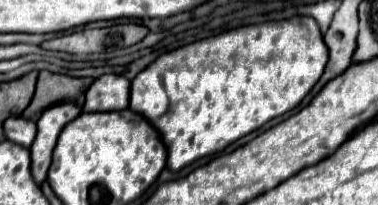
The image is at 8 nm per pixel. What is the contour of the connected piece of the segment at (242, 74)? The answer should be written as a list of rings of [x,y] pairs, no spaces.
[[[296,16],[282,22],[264,22],[256,26],[242,26],[224,34],[188,44],[162,60],[144,68],[130,88],[130,110],[140,112],[152,126],[156,126],[168,150],[168,168],[178,172],[190,162],[220,152],[240,136],[250,134],[268,120],[282,116],[296,108],[302,98],[318,82],[328,60],[322,34],[316,20],[310,16]]]

